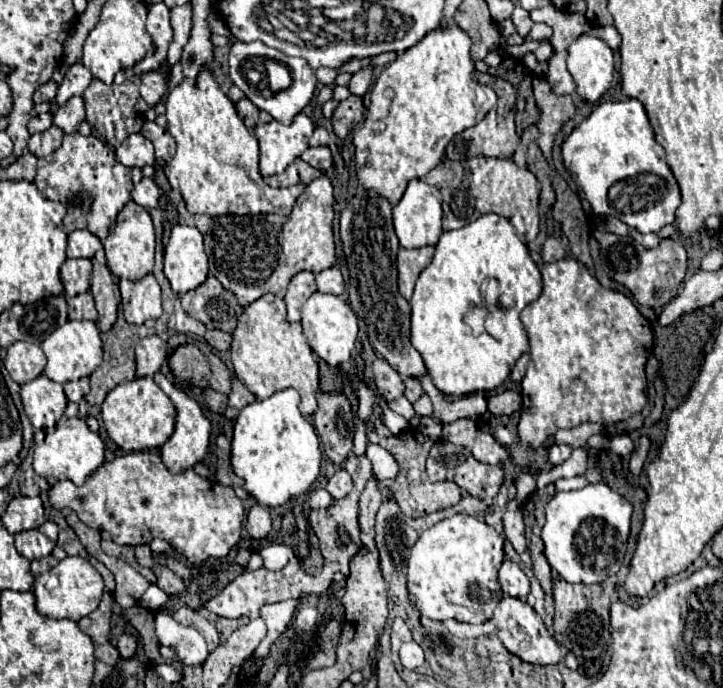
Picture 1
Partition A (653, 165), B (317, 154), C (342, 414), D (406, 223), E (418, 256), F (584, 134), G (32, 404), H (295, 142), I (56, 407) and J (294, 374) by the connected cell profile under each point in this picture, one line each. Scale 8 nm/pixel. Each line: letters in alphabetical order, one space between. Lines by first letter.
A F
B
C
D
E
G I
H
J

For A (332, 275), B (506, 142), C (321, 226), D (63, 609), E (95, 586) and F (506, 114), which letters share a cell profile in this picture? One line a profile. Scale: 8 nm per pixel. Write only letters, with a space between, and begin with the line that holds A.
A
B F
C
D E

